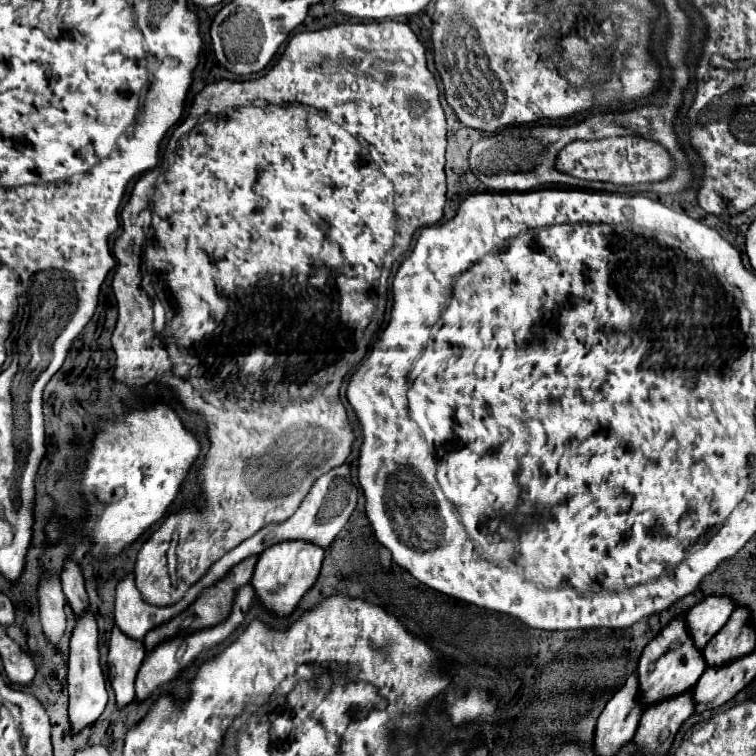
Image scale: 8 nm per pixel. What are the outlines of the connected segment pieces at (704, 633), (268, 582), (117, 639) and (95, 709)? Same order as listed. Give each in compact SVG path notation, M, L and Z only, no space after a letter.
M707 597L705 601L697 603L685 617L693 645L703 651L709 639L727 623L733 611L733 601L727 597Z
M279 543L277 547L269 547L269 551L263 551L257 559L251 577L251 585L255 589L255 599L259 607L263 607L275 617L293 615L303 595L315 585L321 563L323 563L323 551L309 543Z
M117 627L109 641L109 679L117 697L117 707L125 709L135 701L135 679L145 659L145 647L141 641L129 639Z
M85 611L85 615L77 617L77 627L71 635L67 681L69 681L69 723L71 723L71 733L77 735L103 715L109 701L105 675L103 675L101 659L99 659L99 633L97 633L97 623L91 611Z

